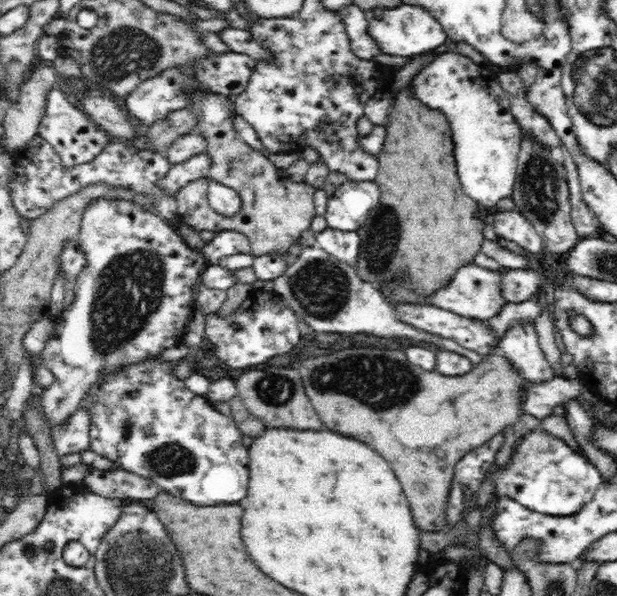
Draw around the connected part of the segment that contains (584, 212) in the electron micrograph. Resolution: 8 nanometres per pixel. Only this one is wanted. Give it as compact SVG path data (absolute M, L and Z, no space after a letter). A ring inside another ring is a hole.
M561 144L564 155L563 166L566 170L567 184L569 185L569 199L571 202L571 222L579 239L590 238L597 233L600 225L596 213L592 212L583 201L576 164L566 146Z

